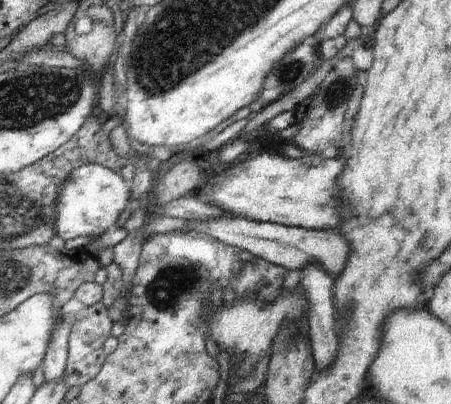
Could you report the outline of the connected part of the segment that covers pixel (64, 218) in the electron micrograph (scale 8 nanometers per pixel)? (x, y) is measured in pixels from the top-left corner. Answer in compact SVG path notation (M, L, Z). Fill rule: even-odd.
M91 163L72 172L62 188L57 204L57 235L64 240L80 236L100 237L113 230L122 212L128 208L131 186L124 178L109 167Z

